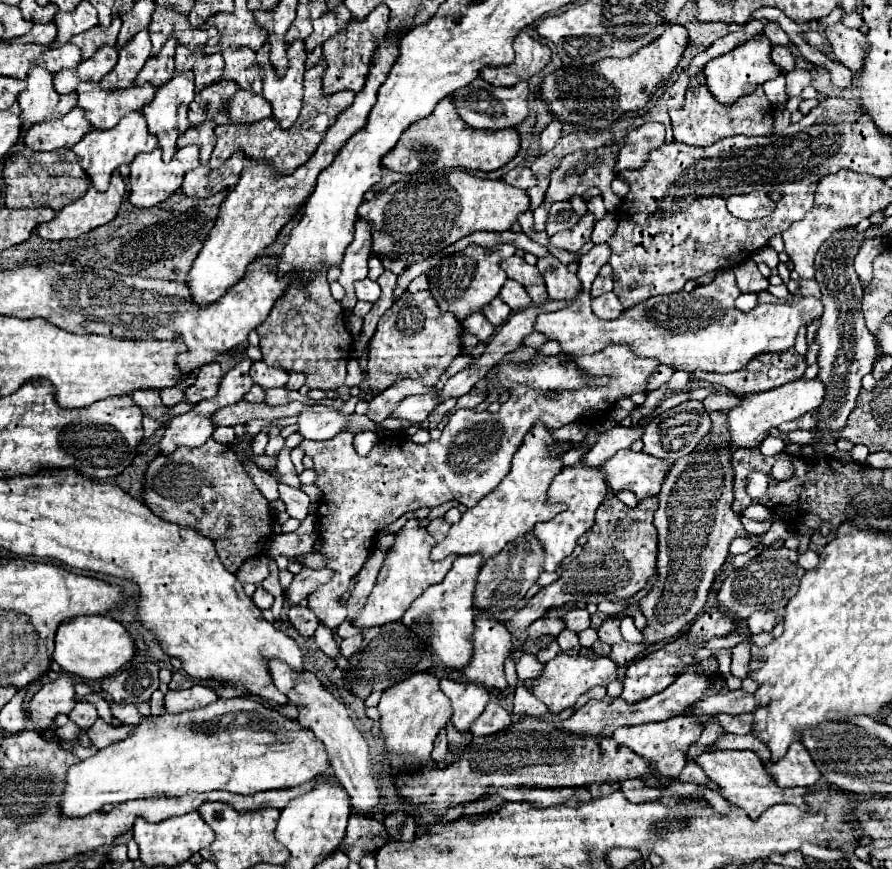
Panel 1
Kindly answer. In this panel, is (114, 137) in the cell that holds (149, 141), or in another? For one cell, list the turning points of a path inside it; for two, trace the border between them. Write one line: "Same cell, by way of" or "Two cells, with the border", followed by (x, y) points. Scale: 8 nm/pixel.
Same cell, by way of (148, 148)

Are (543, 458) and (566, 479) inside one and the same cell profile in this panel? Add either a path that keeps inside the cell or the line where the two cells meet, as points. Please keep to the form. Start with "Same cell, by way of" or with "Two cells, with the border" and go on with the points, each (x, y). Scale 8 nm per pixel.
Two cells, with the border (532, 533), (536, 525), (555, 518), (564, 509), (564, 505), (550, 505), (545, 500), (553, 478), (564, 467)

